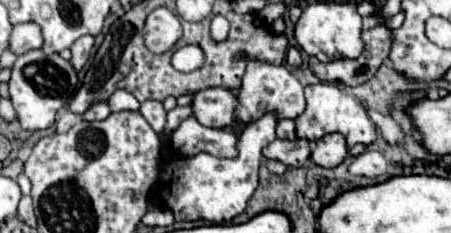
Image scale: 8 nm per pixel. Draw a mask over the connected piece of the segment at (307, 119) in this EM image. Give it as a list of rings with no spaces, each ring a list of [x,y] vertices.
[[[318,83],[318,85],[308,85],[306,87],[306,111],[296,119],[296,131],[300,139],[308,141],[318,141],[328,133],[342,133],[348,147],[362,143],[370,145],[376,141],[376,127],[370,121],[366,109],[358,103],[356,97],[346,95],[332,83]]]

